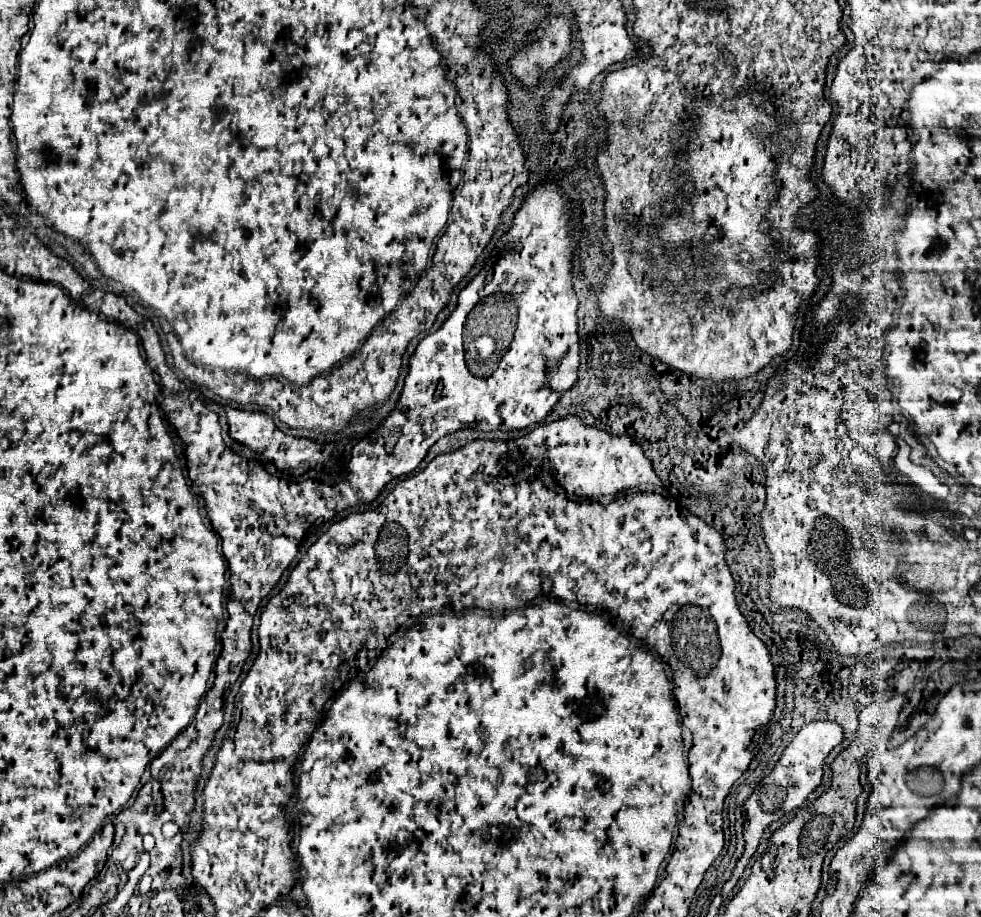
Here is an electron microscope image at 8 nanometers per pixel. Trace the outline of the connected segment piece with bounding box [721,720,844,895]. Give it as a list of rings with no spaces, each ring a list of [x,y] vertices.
[[[816,720],[816,722],[810,722],[810,724],[802,726],[800,732],[792,738],[792,742],[782,752],[782,756],[776,762],[774,770],[756,784],[752,796],[744,804],[744,808],[748,808],[746,826],[744,826],[746,848],[744,848],[744,852],[742,852],[742,856],[740,856],[740,860],[738,860],[732,876],[730,876],[730,880],[723,885],[721,895],[724,892],[726,895],[730,894],[736,882],[739,881],[742,872],[744,872],[744,868],[746,868],[746,864],[748,864],[748,860],[750,860],[750,856],[758,848],[758,842],[760,842],[764,830],[772,822],[780,820],[784,814],[800,808],[806,802],[808,794],[822,782],[822,764],[824,764],[824,758],[830,754],[830,750],[834,746],[838,746],[842,742],[842,738],[844,738],[842,736],[842,728],[836,722]]]

